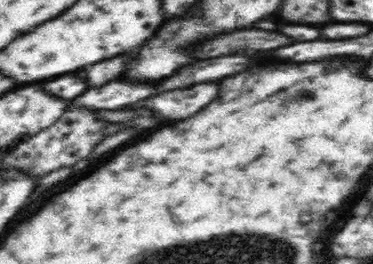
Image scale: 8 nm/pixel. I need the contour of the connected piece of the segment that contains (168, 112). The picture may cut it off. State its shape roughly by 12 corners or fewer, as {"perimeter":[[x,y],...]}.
{"perimeter":[[218,84],[160,92],[128,108],[182,120],[218,96]]}

